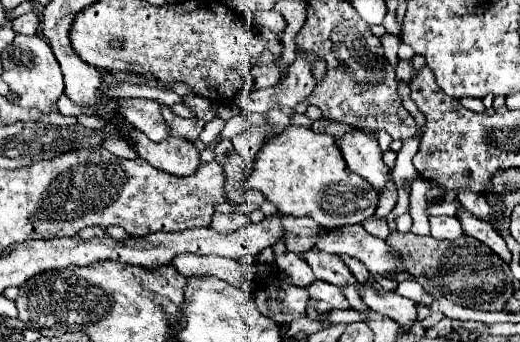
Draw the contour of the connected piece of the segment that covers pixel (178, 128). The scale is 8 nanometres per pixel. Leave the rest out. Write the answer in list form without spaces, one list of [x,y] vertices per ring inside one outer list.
[[[161,105],[161,113],[163,113],[163,119],[167,121],[169,129],[171,129],[171,137],[181,137],[181,139],[189,139],[189,141],[197,141],[199,139],[199,133],[203,131],[205,123],[199,121],[199,119],[181,119],[177,115],[173,115],[169,111],[169,107]]]

